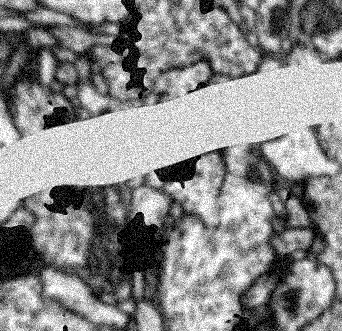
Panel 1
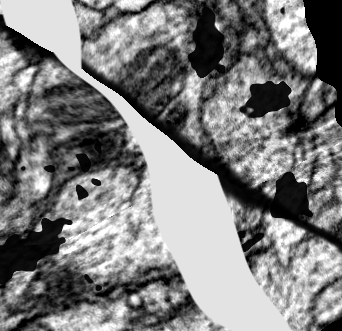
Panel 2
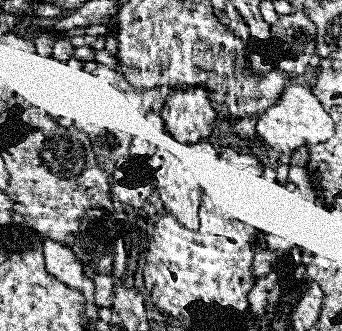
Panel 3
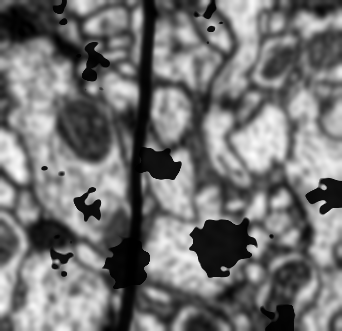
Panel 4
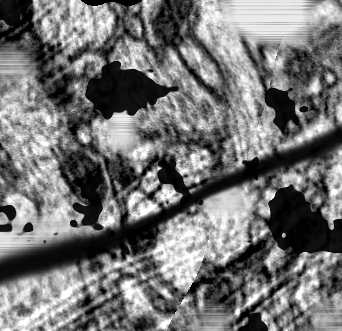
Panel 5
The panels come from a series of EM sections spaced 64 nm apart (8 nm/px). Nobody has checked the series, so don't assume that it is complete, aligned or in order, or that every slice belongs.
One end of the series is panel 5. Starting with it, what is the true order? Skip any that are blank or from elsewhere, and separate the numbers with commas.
5, 4, 3, 1, 2

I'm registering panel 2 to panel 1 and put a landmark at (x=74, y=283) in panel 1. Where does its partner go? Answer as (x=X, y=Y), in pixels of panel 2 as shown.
(x=27, y=88)

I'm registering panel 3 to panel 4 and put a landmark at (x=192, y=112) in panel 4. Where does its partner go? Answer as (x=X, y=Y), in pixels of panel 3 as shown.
(x=211, y=116)

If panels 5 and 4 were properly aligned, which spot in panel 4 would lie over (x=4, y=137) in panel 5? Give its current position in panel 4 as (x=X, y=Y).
(x=8, y=91)

